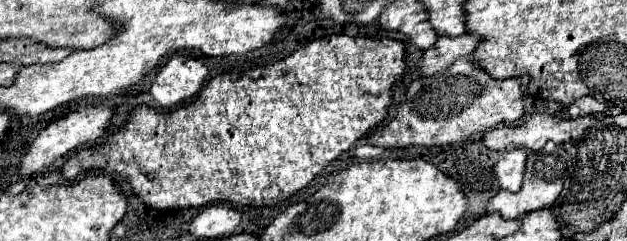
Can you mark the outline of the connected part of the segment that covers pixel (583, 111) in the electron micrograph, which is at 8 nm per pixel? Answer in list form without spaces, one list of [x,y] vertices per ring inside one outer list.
[[[580,97],[574,105],[568,107],[568,115],[570,117],[586,117],[592,113],[602,113],[606,109],[606,105],[602,105],[600,101],[596,101],[594,97]]]

